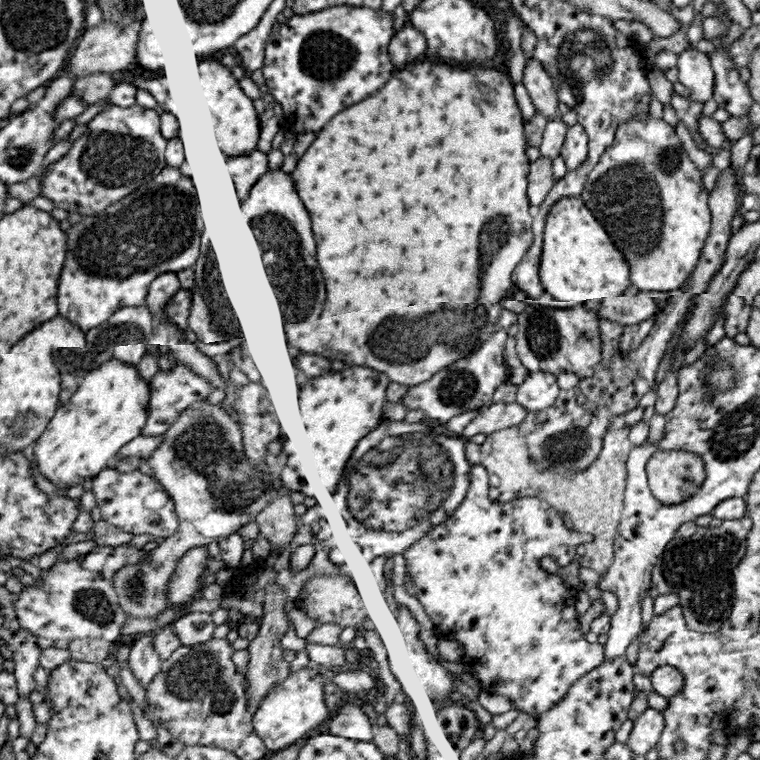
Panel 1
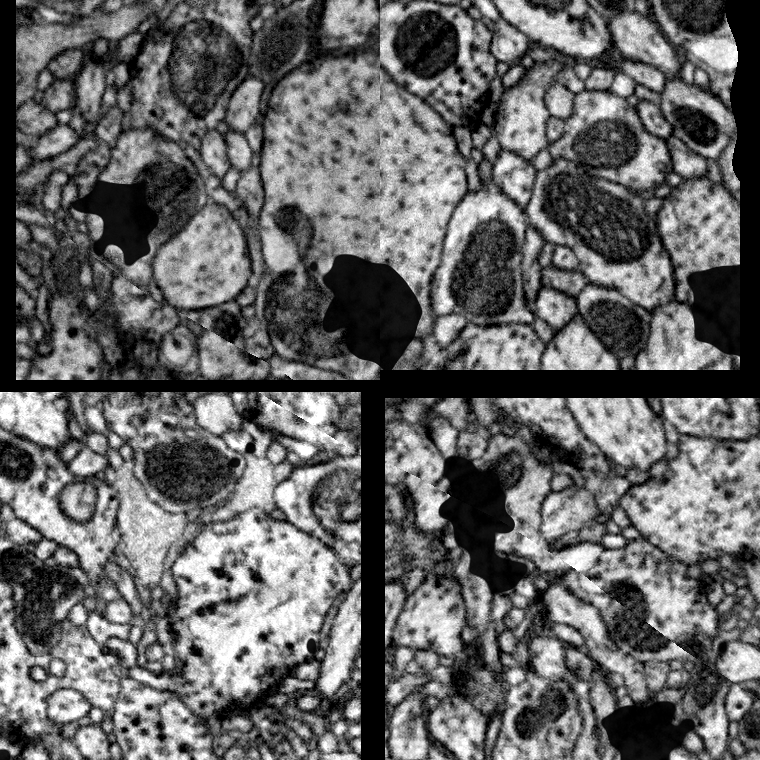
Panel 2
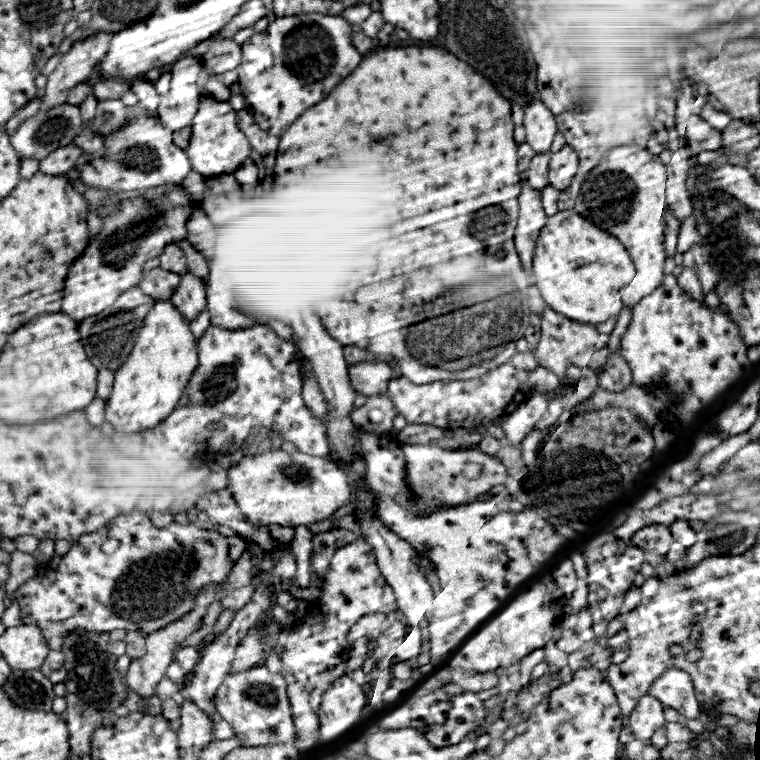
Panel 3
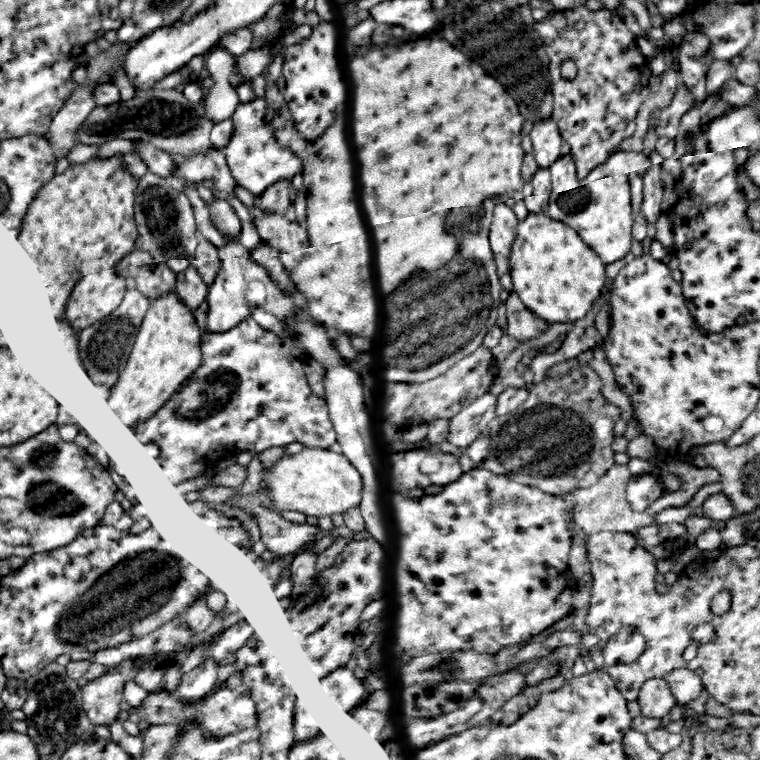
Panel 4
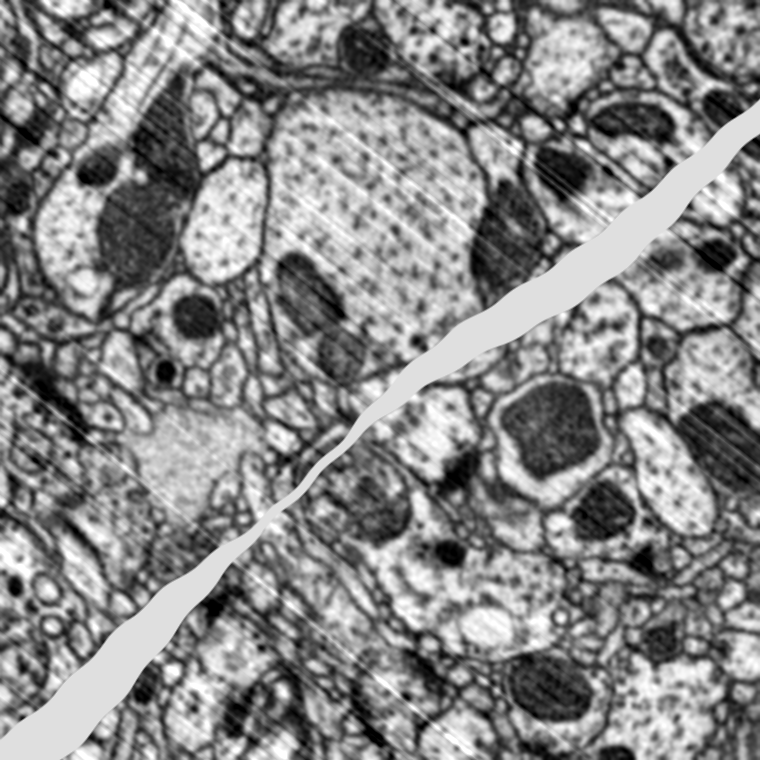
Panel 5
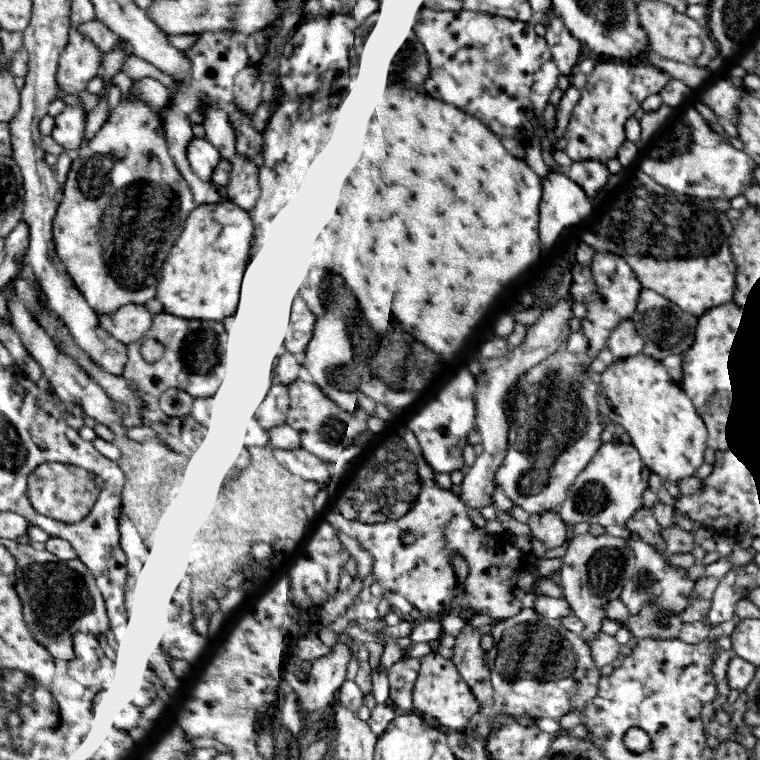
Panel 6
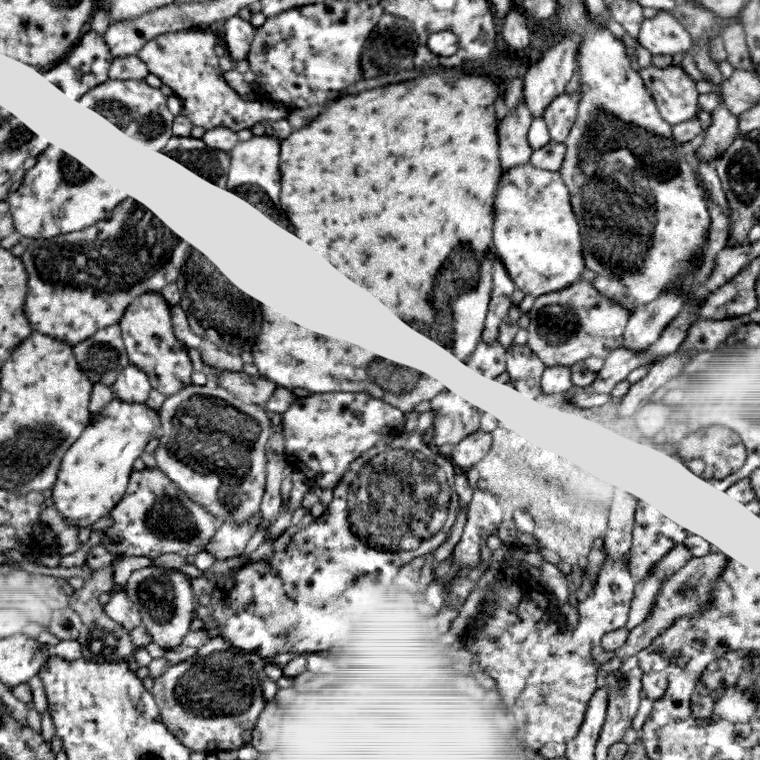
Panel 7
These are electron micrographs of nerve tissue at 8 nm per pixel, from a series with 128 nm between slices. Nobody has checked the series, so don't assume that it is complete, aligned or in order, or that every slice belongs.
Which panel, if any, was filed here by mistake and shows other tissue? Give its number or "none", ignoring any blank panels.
none

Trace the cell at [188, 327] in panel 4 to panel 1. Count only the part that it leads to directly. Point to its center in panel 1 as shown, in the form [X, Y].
[108, 408]

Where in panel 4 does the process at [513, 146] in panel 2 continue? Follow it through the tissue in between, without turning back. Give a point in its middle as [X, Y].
[256, 162]

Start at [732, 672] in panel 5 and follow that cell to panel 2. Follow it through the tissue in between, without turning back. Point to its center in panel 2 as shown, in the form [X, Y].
[739, 662]

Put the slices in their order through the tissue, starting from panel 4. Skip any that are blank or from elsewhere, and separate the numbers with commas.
4, 3, 2, 1, 6, 7, 5

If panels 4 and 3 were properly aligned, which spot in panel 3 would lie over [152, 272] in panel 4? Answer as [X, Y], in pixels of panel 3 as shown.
[147, 269]

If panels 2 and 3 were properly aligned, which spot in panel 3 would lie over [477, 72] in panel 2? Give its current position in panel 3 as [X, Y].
[259, 79]

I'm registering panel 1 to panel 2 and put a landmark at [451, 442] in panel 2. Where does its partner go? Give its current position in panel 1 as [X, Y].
[275, 437]

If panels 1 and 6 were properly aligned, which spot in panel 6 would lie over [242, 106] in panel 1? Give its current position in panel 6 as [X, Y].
[585, 120]

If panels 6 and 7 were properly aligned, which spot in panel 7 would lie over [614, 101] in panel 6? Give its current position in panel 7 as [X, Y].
[189, 81]

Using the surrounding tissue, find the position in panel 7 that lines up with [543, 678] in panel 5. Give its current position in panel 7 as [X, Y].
[225, 672]

